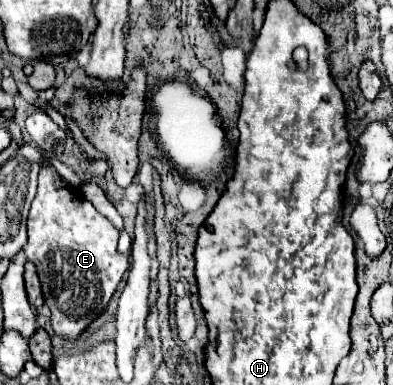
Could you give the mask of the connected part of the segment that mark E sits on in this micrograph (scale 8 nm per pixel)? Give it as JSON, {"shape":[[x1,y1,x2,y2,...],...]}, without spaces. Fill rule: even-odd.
{"shape":[[48,167,40,171,38,177,38,193,32,201,32,209,28,215,28,243,24,245,24,253,28,261,36,265,40,283,42,283,42,295,44,303,52,311,52,329,62,339,76,339,84,329,98,319,104,309,108,307,118,283,122,281,122,275,128,269,128,257,124,257,118,251,118,229,100,215,92,203,86,199,80,199,74,191,58,189,56,187,56,169]]}

